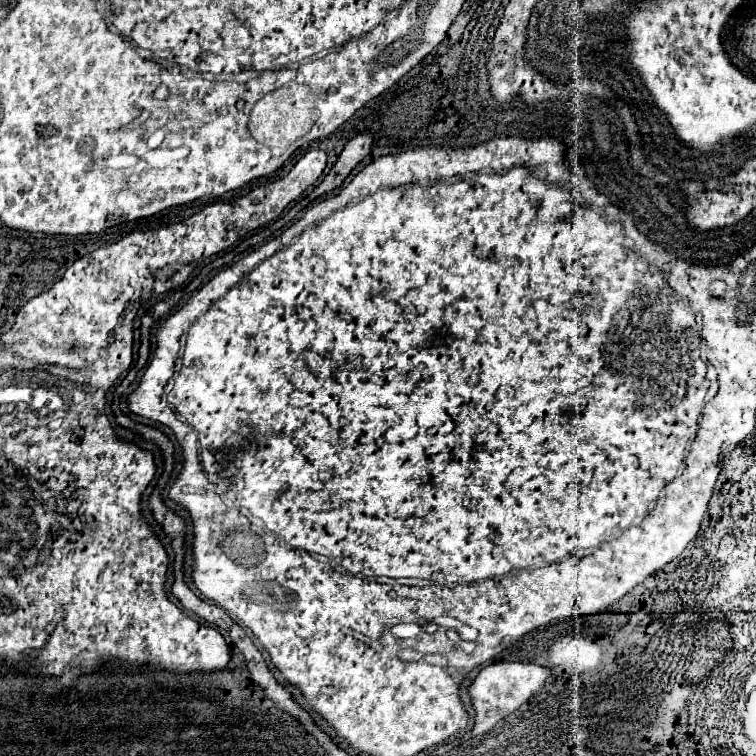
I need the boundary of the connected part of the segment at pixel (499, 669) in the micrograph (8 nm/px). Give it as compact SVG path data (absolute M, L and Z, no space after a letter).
M493 662L484 666L468 686L468 694L476 716L474 716L474 726L470 728L470 732L465 733L463 738L470 739L486 734L496 722L512 714L520 704L528 702L528 698L536 694L536 690L540 690L540 686L544 686L544 682L550 676L552 672L548 668L536 666L530 662Z

